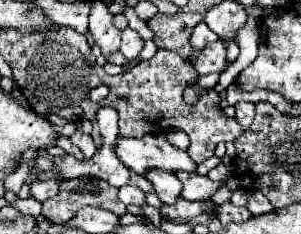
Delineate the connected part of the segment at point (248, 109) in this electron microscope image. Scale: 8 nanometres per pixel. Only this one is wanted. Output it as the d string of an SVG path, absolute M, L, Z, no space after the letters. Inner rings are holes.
M238 102L236 106L236 120L242 128L250 128L252 120L254 120L254 104L252 102Z

